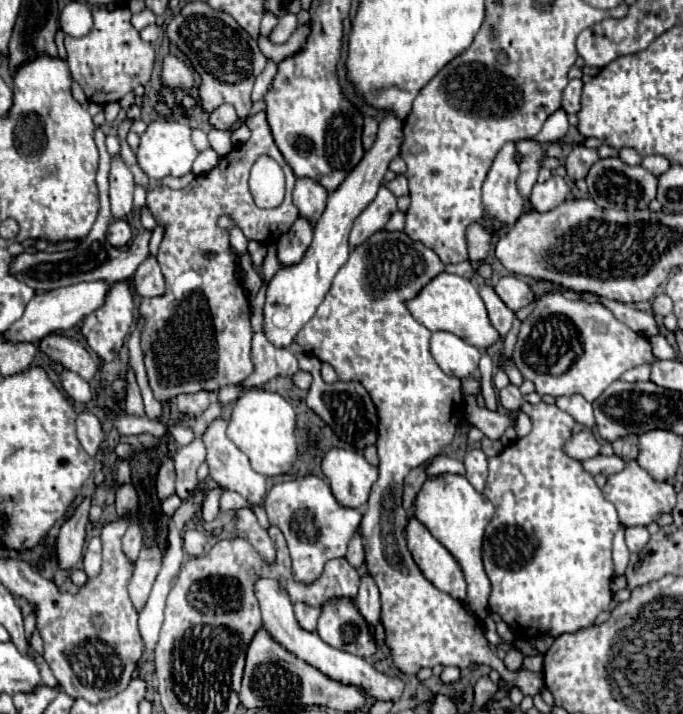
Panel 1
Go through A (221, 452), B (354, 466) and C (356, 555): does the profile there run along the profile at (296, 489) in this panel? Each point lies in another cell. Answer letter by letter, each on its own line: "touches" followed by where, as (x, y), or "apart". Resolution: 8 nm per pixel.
A: touches (265, 494)
B: touches (338, 500)
C: touches (349, 542)

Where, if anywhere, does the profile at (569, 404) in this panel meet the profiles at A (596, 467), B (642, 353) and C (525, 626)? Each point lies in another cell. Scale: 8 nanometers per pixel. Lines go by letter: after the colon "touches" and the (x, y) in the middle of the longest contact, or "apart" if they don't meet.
A: apart
B: touches (576, 393)
C: touches (567, 413)

